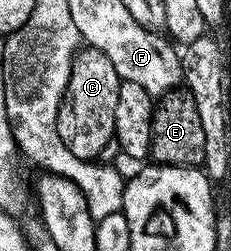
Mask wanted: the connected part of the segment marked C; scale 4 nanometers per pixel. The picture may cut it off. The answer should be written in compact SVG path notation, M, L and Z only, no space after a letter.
M89 46L76 51L57 121L61 141L74 156L95 161L107 146L112 146L120 82L117 69L113 69L113 61L109 61L105 53Z

